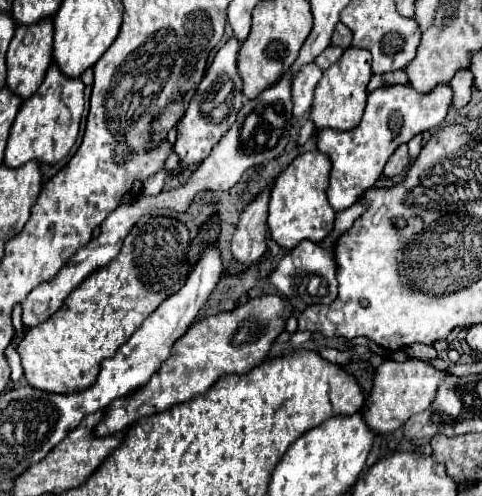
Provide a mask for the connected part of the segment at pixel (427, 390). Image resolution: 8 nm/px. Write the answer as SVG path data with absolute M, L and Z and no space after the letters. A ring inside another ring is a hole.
M410 358L404 362L386 360L376 370L370 400L366 400L366 404L362 408L368 426L372 430L376 430L378 434L388 434L388 432L398 430L410 416L430 408L430 404L434 402L434 396L438 392L438 386L442 384L442 380L446 380L446 376L450 376L450 372L436 370L434 366L430 366L422 360L416 360L416 358ZM368 402L370 402L370 406L368 406Z

